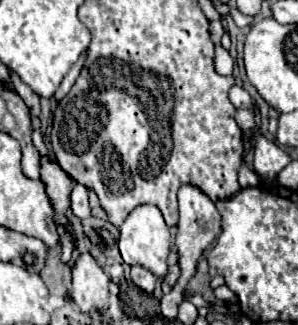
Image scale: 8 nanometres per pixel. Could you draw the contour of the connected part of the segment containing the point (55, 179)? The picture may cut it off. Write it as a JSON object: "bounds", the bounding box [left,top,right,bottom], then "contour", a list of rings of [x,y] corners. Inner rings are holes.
{"bounds":[41,158,71,224],"contour":[[[41,158],[41,180],[45,182],[47,196],[55,210],[55,222],[67,224],[67,206],[71,194],[71,178],[49,158]]]}

